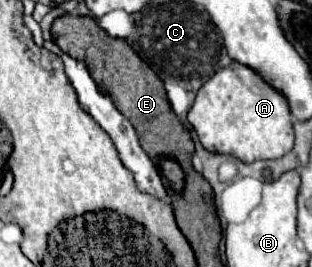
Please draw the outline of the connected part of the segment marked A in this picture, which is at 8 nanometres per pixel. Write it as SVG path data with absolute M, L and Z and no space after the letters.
M233 62L229 68L223 68L215 72L197 92L197 98L189 110L187 120L195 128L201 144L209 148L211 152L223 152L223 154L233 154L243 162L255 162L255 160L271 160L271 158L281 158L293 148L293 124L291 124L291 112L289 112L289 102L287 98L267 84L263 76L239 62Z

